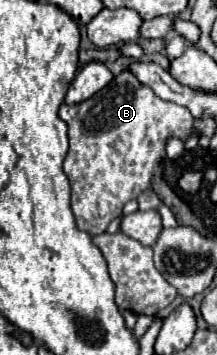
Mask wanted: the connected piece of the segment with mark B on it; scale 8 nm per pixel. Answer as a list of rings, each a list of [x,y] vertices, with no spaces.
[[[132,72],[116,76],[98,96],[74,106],[62,104],[60,118],[68,124],[70,138],[64,174],[72,188],[72,212],[78,228],[90,236],[102,234],[122,214],[126,202],[150,188],[154,166],[164,158],[166,138],[174,134],[184,140],[192,130],[188,108],[158,98]]]

